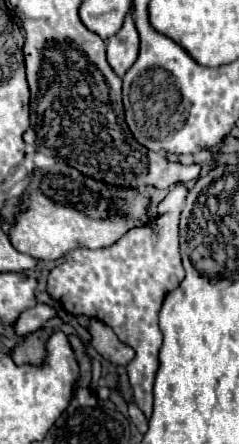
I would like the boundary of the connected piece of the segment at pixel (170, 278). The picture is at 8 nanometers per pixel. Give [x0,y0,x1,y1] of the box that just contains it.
[47,183,189,419]

